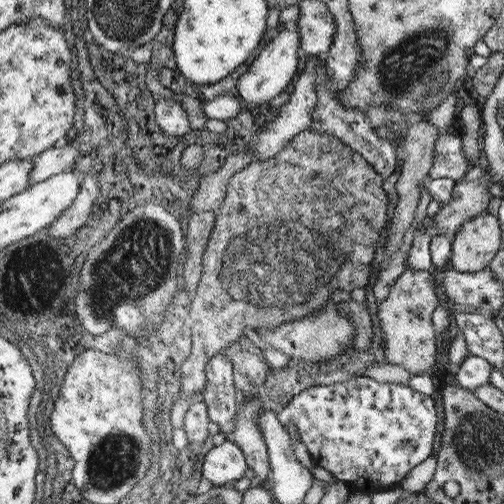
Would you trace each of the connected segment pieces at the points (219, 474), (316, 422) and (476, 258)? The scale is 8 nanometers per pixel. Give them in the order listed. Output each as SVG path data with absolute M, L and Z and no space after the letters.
M223 442L221 446L213 446L205 460L203 460L203 478L207 478L213 486L223 486L227 480L239 480L243 472L247 470L243 456L243 450L237 448L233 442Z
M359 378L353 384L325 384L299 392L279 414L277 422L283 430L289 424L297 430L305 450L309 452L315 466L331 472L337 482L349 484L353 490L363 494L381 492L387 488L399 488L407 474L433 454L433 440L437 432L437 410L435 400L411 390L409 386L385 384L385 380Z
M489 212L465 222L451 244L451 266L455 272L481 272L489 268L503 246L499 218Z

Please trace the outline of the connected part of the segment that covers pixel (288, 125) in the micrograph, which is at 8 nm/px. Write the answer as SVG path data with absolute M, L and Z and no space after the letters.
M311 56L311 60L305 64L303 74L293 86L293 94L287 102L283 102L279 118L265 132L253 134L259 136L257 144L253 146L259 160L273 158L293 136L309 128L311 108L315 104L315 64L319 64L321 58L323 56Z

